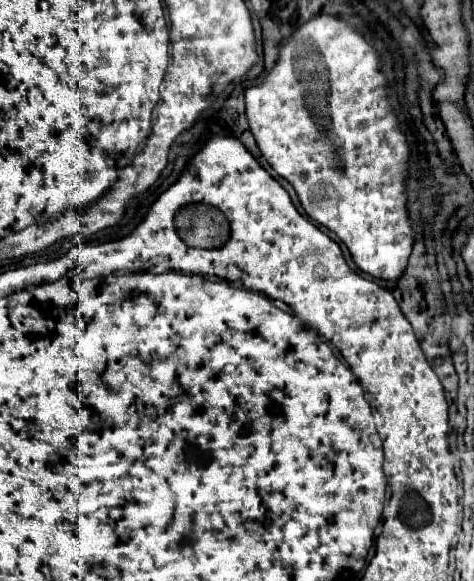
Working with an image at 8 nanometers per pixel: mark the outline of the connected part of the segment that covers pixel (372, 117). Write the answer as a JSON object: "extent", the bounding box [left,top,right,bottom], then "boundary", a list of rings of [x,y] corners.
{"extent":[246,17,414,281],"boundary":[[[314,17],[288,39],[266,81],[246,89],[246,115],[260,153],[296,189],[308,217],[336,233],[364,273],[396,281],[414,241],[404,197],[410,151],[388,103],[386,77],[380,73],[380,59],[372,45],[338,17]]]}

